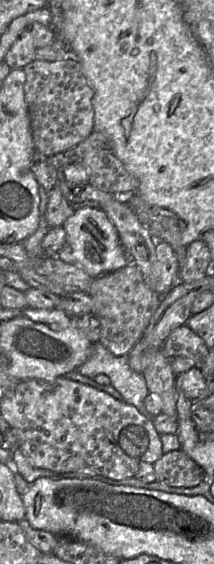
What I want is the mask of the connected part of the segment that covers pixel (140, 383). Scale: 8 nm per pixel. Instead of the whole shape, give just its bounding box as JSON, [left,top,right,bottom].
[76,342,150,416]

